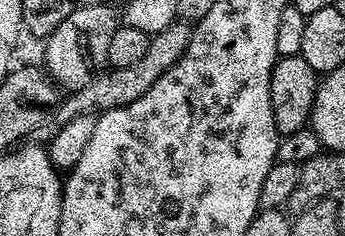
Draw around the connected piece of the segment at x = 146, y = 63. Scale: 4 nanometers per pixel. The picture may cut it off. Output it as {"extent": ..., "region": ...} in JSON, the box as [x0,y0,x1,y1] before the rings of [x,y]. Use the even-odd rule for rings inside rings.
{"extent":[56,19,190,124],"region":[[[178,19],[173,22],[171,27],[152,34],[147,43],[147,52],[131,67],[106,68],[98,73],[95,79],[91,79],[91,83],[87,83],[87,87],[69,93],[66,101],[64,98],[56,106],[56,124],[71,123],[71,119],[75,119],[75,115],[84,113],[100,115],[115,107],[127,107],[127,103],[135,103],[135,99],[139,99],[139,95],[151,91],[151,83],[155,83],[155,79],[159,79],[159,75],[163,75],[163,71],[167,71],[180,59],[189,42],[190,32],[190,22]]]}

